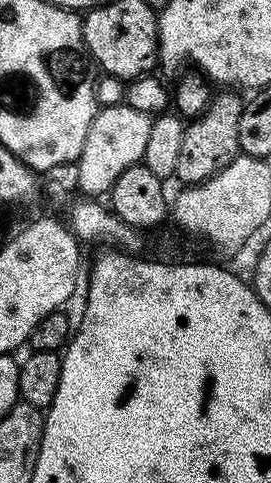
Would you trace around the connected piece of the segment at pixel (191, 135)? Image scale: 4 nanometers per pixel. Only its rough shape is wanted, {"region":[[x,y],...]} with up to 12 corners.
{"region":[[230,89],[185,126],[175,169],[206,181],[239,156],[244,101]]}

